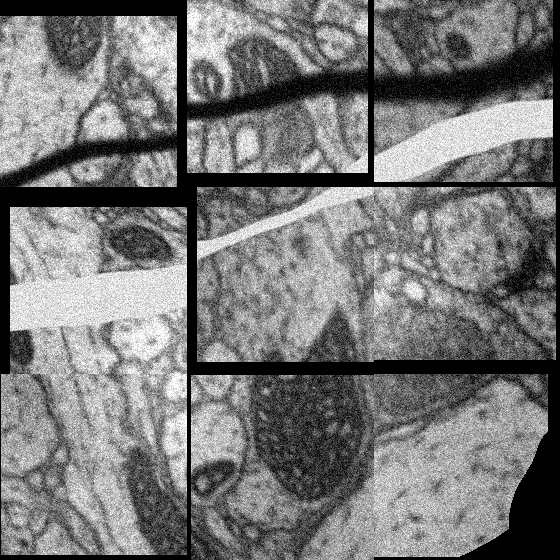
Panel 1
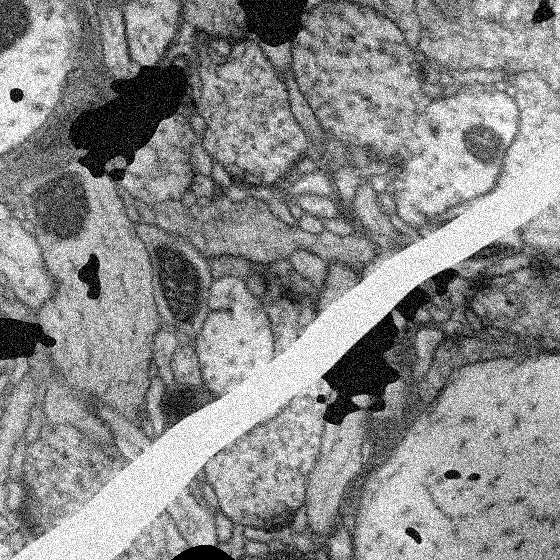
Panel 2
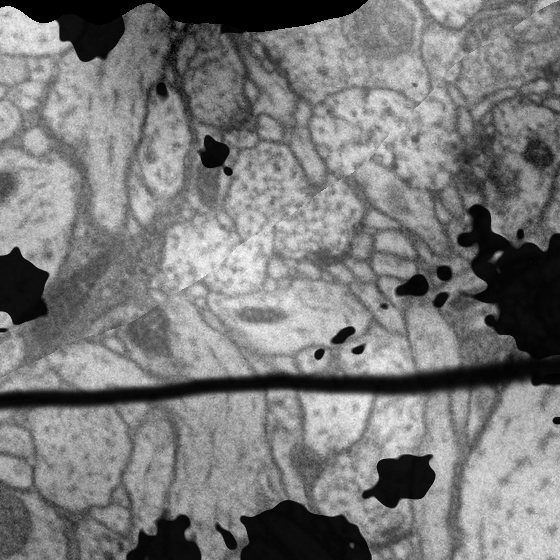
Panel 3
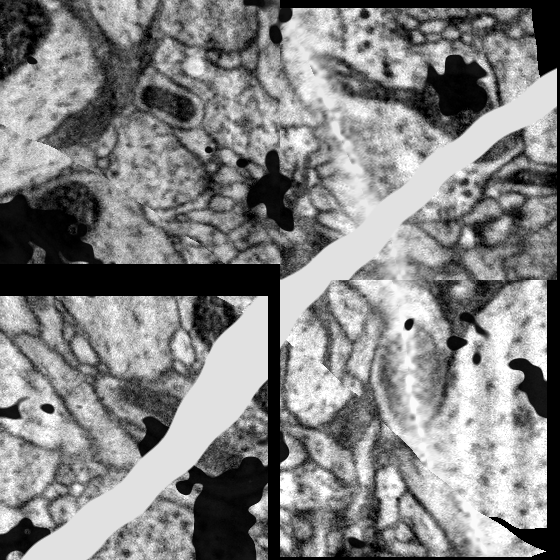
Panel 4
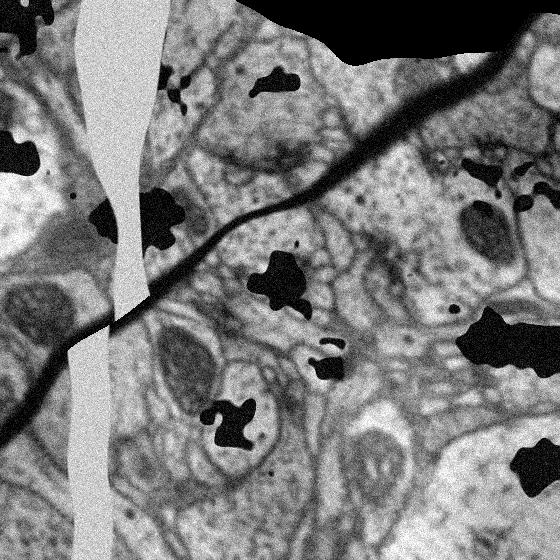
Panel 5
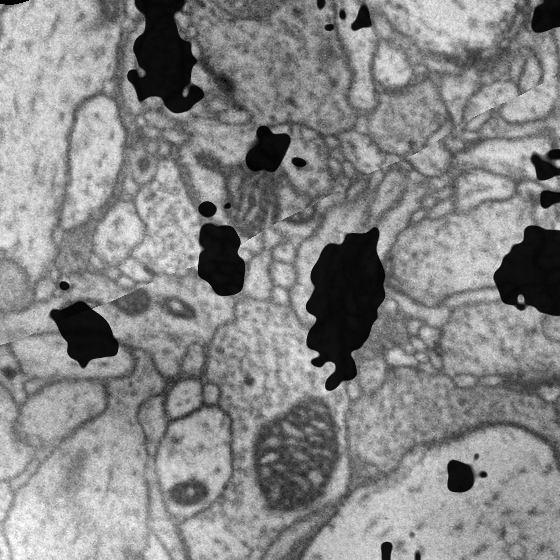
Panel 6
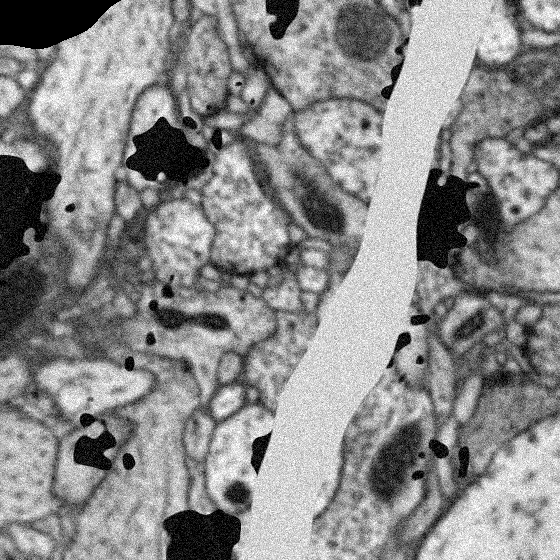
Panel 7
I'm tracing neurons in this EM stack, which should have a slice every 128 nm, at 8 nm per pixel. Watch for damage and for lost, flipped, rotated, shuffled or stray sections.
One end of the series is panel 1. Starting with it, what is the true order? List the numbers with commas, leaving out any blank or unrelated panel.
1, 6, 7, 3, 2, 5, 4

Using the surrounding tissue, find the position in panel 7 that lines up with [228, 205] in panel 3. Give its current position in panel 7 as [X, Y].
[210, 195]

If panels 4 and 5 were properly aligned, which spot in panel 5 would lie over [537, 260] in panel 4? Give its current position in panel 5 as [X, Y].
[542, 389]

